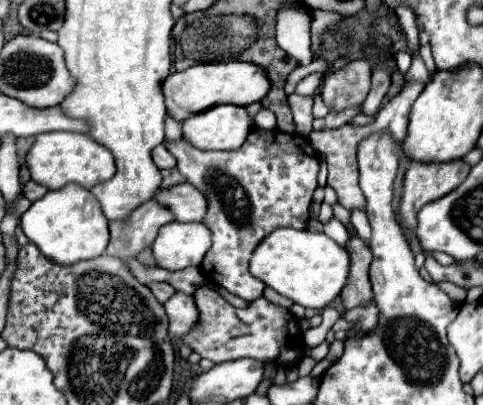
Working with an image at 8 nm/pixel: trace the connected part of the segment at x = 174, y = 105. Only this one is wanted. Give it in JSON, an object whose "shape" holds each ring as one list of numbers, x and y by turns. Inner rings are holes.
{"shape":[[212,62,212,64,196,64,182,72,170,74,162,82,162,92,166,98,168,116,184,122,192,114,204,112,214,108,216,104,234,104,234,106,248,106,258,102,268,92,268,78,266,72,248,62]]}

